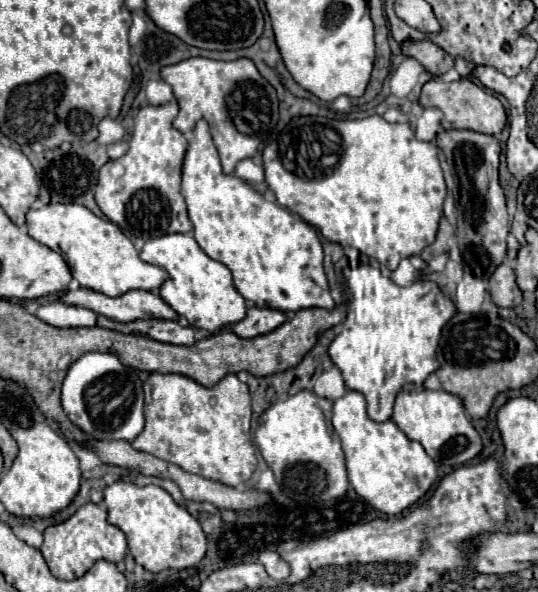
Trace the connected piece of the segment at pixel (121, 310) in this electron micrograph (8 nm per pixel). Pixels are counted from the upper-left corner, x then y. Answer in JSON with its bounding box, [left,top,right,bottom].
[60,288,178,322]

